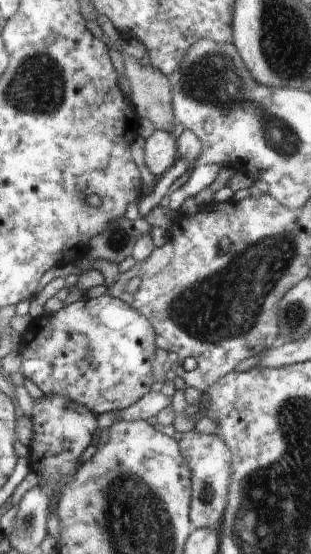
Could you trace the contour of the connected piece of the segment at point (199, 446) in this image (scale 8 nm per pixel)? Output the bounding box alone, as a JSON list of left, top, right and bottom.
[178,429,232,530]

